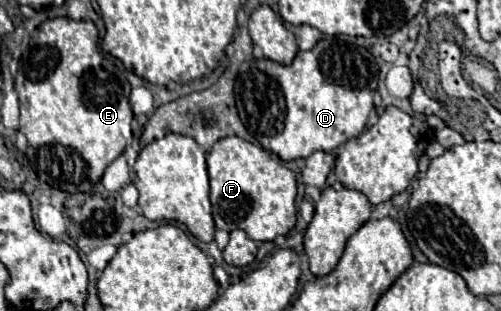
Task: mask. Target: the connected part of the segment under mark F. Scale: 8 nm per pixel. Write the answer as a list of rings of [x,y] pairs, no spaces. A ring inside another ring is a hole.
[[[227,136],[209,150],[207,170],[217,228],[227,232],[239,228],[255,242],[275,240],[275,236],[293,230],[297,220],[295,172],[270,152],[239,136]]]

